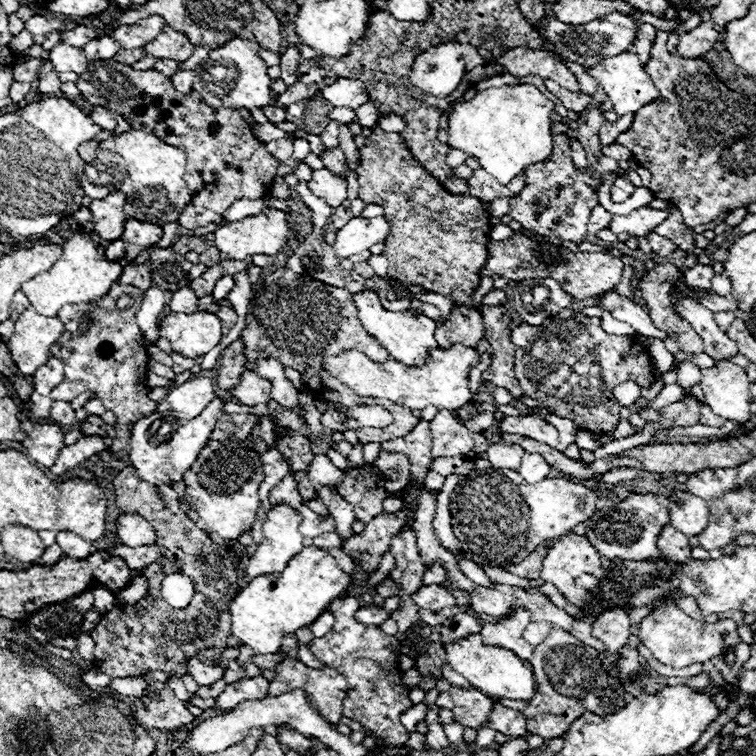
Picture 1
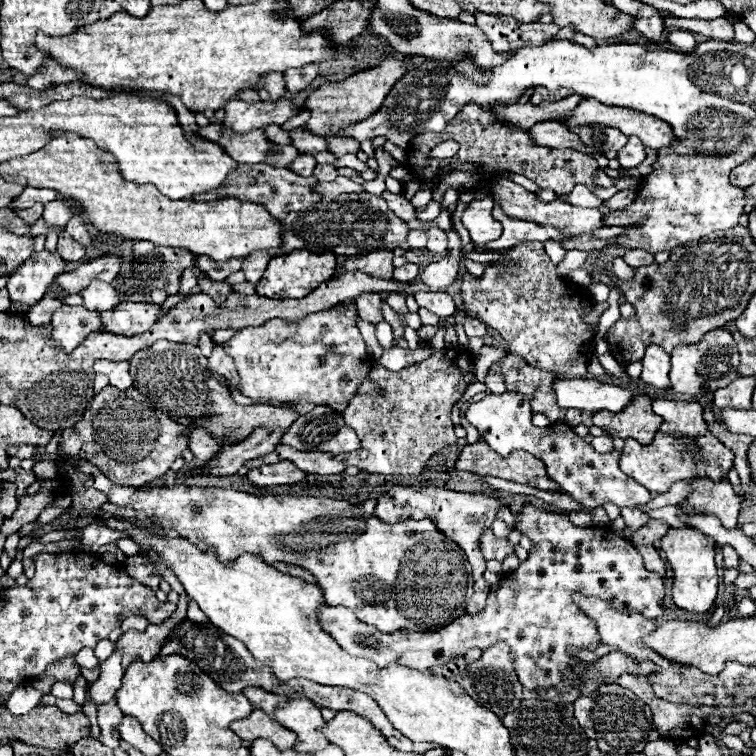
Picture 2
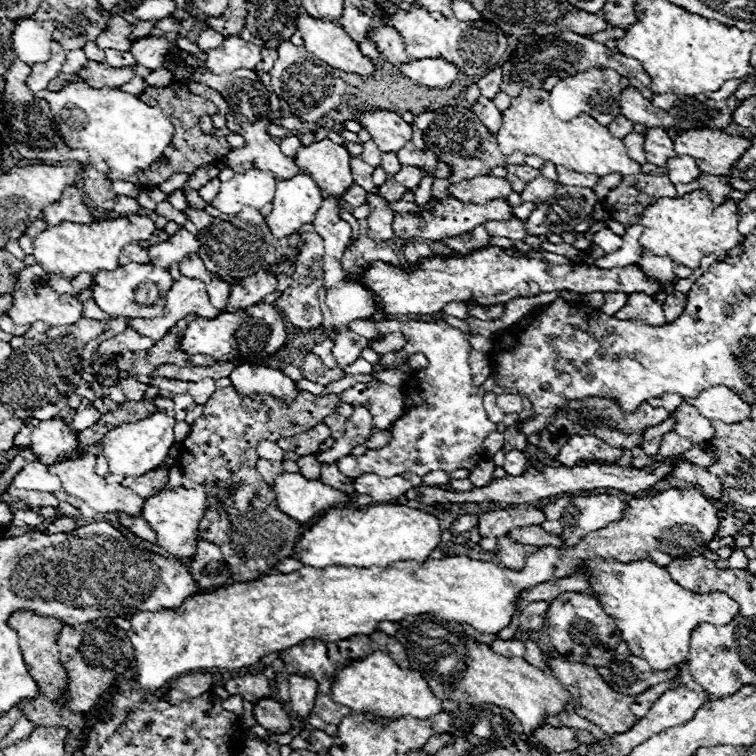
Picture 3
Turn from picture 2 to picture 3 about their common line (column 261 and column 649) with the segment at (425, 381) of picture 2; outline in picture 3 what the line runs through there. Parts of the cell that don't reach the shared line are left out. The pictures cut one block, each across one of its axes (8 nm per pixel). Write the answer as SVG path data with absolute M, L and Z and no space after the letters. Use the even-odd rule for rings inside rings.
M632 448L632 462L630 462L632 468L644 468L644 466L650 466L652 462L654 462L654 458L646 456L642 452L642 448Z

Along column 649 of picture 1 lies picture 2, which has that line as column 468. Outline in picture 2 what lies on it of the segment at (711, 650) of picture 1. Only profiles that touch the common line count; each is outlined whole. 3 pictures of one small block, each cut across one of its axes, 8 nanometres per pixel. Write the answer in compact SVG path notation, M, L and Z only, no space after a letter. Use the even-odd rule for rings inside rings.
M524 506L518 516L516 516L516 530L524 532L530 540L536 542L536 550L528 554L528 560L522 562L516 570L508 572L498 588L498 592L488 594L486 608L474 616L464 614L450 622L448 626L436 630L436 632L408 632L408 630L398 630L394 634L384 634L374 626L368 626L360 622L348 608L340 606L320 606L318 608L318 624L324 632L328 632L344 652L356 656L356 658L368 658L376 662L378 666L388 666L388 664L400 664L408 666L420 672L430 670L432 666L444 666L458 654L466 654L470 648L480 648L486 650L488 646L504 640L512 654L514 654L514 670L522 682L524 688L530 690L544 690L546 700L556 700L558 692L552 688L562 680L576 680L572 666L578 662L568 654L568 646L576 648L586 648L588 644L598 646L600 638L596 636L596 626L592 620L586 618L584 612L578 610L578 606L572 602L572 592L582 592L584 596L598 596L606 602L610 602L616 610L620 612L640 612L646 618L660 618L664 612L664 582L656 572L650 572L644 568L642 556L638 550L626 540L616 536L610 528L578 528L574 526L568 516L562 514L552 514L544 512L534 506Z

